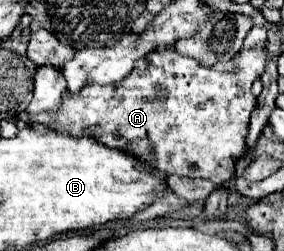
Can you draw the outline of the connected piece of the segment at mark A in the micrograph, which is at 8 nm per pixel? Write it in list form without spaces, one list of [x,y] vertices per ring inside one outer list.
[[[260,42],[256,44],[254,48],[246,48],[246,50],[240,50],[232,60],[236,64],[234,70],[230,72],[218,72],[214,68],[206,68],[202,64],[198,64],[194,58],[188,58],[188,56],[180,56],[178,52],[174,50],[154,50],[142,58],[136,60],[134,64],[134,70],[122,78],[120,82],[116,84],[108,84],[108,86],[100,86],[100,84],[90,84],[90,86],[84,86],[78,94],[66,94],[62,98],[62,106],[58,110],[58,114],[38,114],[38,118],[30,118],[26,112],[22,112],[18,118],[24,120],[24,122],[40,122],[40,124],[50,124],[55,131],[66,132],[74,138],[80,138],[82,134],[90,134],[94,140],[98,140],[100,144],[108,146],[108,148],[118,148],[122,152],[128,152],[128,154],[134,154],[136,158],[140,158],[142,162],[150,164],[154,170],[158,170],[160,174],[168,176],[168,174],[178,174],[178,176],[190,176],[190,178],[206,178],[206,180],[212,180],[214,184],[224,184],[228,182],[232,176],[234,176],[234,160],[240,158],[244,152],[246,152],[246,134],[248,134],[248,120],[250,120],[250,112],[256,108],[256,96],[250,92],[254,80],[258,80],[264,70],[266,70],[266,58],[268,58],[268,42]]]

